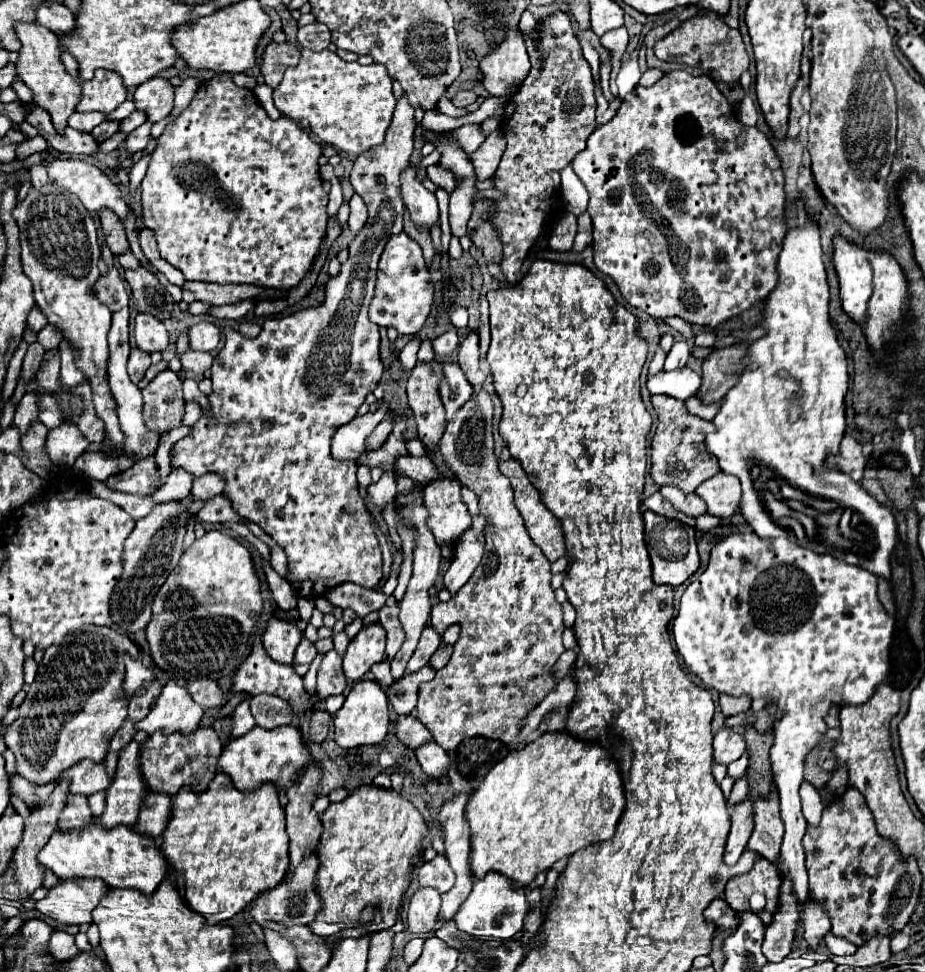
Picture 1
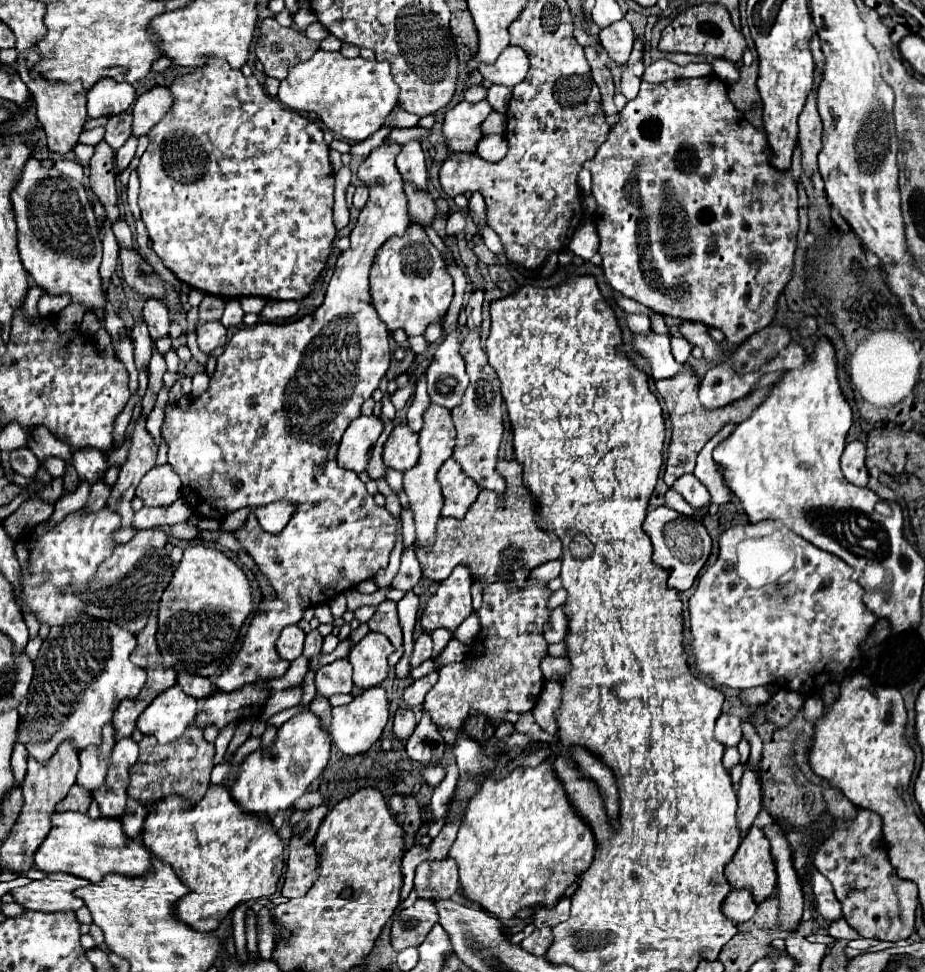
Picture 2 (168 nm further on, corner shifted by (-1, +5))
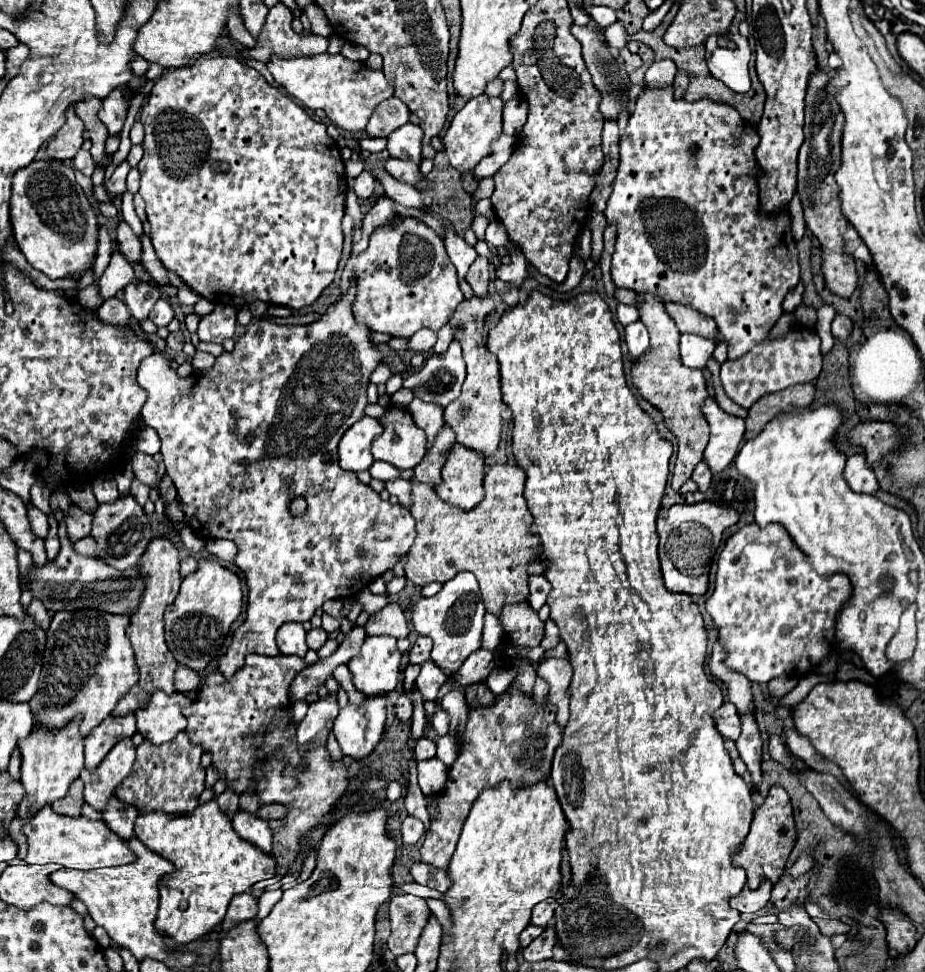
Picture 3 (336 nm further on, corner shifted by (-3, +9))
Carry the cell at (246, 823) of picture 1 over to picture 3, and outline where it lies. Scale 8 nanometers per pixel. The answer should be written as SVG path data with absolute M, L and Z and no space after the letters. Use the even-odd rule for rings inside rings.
M215 799L187 815L141 813L135 821L135 835L151 851L175 865L173 873L159 879L161 901L155 919L157 933L169 937L167 945L171 949L201 939L215 929L235 895L245 893L261 879L273 877L277 869L271 855L261 853L233 831L231 819L217 807Z

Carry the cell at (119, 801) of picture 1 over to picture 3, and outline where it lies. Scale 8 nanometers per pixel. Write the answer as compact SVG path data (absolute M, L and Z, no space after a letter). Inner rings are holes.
M131 739L119 741L109 755L99 763L97 769L81 771L81 779L85 783L83 799L97 811L103 811L109 797L113 797L115 787L131 773L135 761L135 747Z

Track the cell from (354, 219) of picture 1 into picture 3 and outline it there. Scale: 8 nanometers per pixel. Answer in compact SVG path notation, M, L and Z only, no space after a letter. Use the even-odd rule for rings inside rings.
M363 171L355 183L353 183L353 193L359 197L359 199L369 199L375 191L375 177L371 175L371 171Z

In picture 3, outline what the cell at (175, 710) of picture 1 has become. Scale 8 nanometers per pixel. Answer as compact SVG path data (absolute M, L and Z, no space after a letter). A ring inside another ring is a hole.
M151 691L147 705L135 711L137 731L153 745L169 743L179 731L185 729L183 707L191 705L191 699L183 693L165 695L163 691Z

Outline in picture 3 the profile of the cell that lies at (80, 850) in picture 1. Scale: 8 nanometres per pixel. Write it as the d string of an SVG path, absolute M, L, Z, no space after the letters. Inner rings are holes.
M45 805L35 817L31 817L21 833L27 837L27 855L25 863L59 863L69 869L97 869L97 867L115 867L121 863L135 861L135 855L127 843L117 837L103 821L93 821L87 817L65 817L57 815L51 805Z

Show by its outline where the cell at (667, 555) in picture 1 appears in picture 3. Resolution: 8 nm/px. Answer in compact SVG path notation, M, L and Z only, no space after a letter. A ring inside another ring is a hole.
M701 501L695 505L673 505L667 513L673 529L659 549L665 587L673 593L705 595L709 589L711 559L721 543L723 531L739 521L739 511L711 501Z

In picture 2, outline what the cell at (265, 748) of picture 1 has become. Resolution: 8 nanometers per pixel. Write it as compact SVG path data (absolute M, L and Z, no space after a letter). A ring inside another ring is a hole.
M311 711L299 713L277 729L275 743L249 753L239 765L231 787L235 801L249 813L267 813L275 817L279 809L289 809L295 799L305 795L309 785L321 775L329 759L331 737L319 727L319 717Z

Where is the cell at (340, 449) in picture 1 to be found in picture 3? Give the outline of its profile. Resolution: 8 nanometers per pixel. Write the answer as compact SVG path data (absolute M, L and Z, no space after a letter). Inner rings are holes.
M363 417L357 425L349 427L339 443L339 465L345 471L365 471L373 463L371 441L383 433L383 427L373 417Z

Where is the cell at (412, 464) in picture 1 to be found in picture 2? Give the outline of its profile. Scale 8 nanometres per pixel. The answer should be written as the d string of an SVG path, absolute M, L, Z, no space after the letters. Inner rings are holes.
M399 425L389 435L383 449L383 463L395 471L409 471L419 461L417 433L413 433L407 425Z

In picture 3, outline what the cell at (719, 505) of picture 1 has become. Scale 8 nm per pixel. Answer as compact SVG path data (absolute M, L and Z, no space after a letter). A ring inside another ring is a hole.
M711 397L701 405L701 411L711 427L711 439L705 449L705 461L709 461L713 475L719 475L739 451L739 443L743 441L745 433L745 421L725 413Z

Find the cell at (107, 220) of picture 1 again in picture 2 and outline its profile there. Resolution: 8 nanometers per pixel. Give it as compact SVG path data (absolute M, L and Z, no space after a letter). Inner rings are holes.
M101 141L97 143L97 151L91 157L91 189L97 195L97 199L103 203L107 219L111 223L119 221L119 209L117 209L117 181L113 173L113 149Z

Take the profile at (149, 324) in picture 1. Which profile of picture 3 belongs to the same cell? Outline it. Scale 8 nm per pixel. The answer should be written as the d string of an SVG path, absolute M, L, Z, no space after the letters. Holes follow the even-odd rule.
M159 299L159 301L155 303L155 307L151 309L151 313L149 313L149 319L151 319L157 327L169 325L169 321L173 319L173 309L171 309L171 305L169 305L165 299Z

